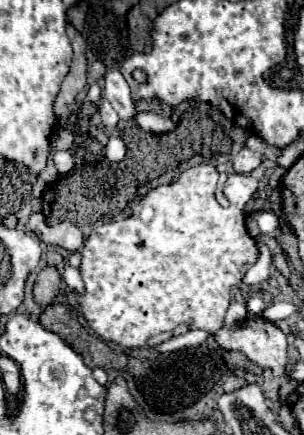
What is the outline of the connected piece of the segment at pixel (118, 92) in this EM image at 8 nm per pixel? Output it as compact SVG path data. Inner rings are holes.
M110 70L104 76L104 88L102 96L112 104L112 108L118 112L120 120L134 120L136 108L134 100L130 96L130 86L120 74L120 70Z

